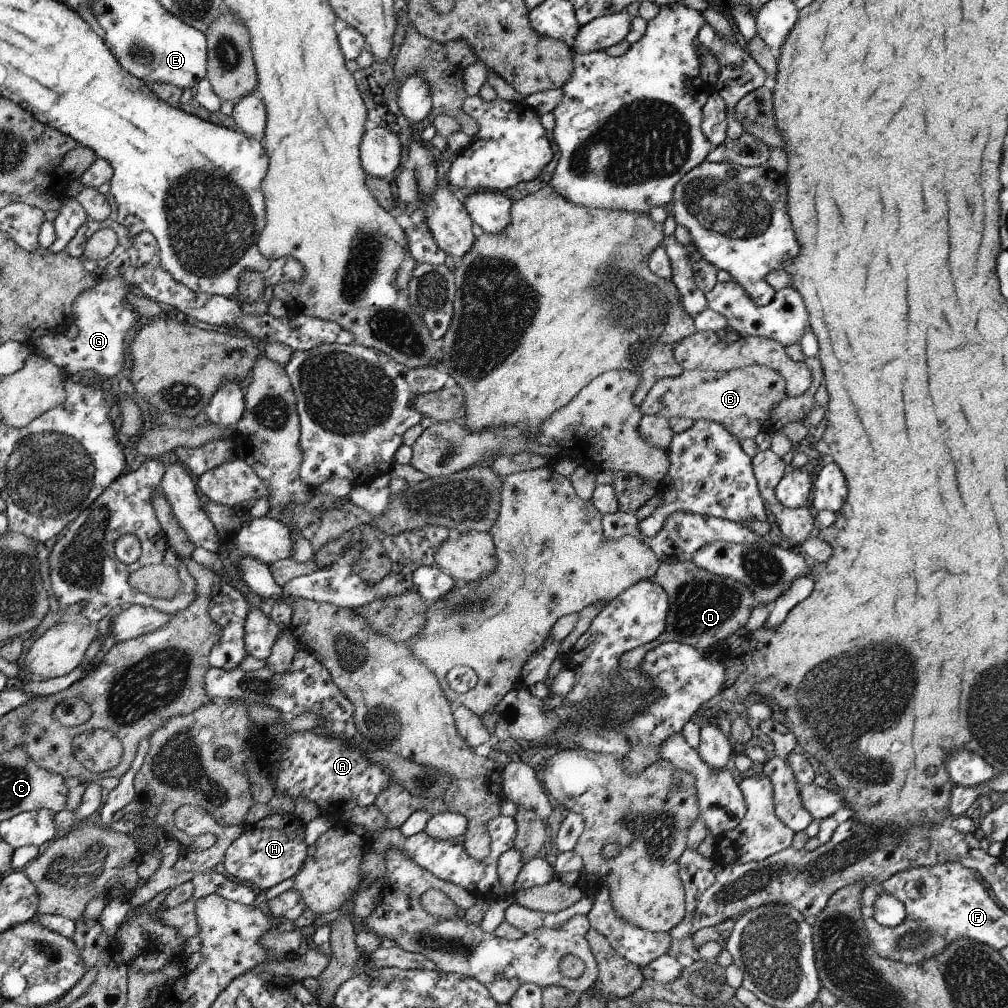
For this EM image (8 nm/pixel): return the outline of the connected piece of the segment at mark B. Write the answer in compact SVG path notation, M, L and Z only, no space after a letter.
M760 364L732 369L727 372L684 370L678 376L658 380L650 388L650 392L648 392L639 407L640 412L644 416L663 416L667 419L672 418L672 416L685 416L695 421L704 419L718 422L732 436L735 436L742 442L746 438L755 438L762 431L771 430L768 418L770 418L772 407L780 404L786 397L786 382L784 377L779 372L768 368L766 364Z

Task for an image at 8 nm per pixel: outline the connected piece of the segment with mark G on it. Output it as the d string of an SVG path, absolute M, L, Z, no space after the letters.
M122 276L114 280L97 281L92 288L82 292L72 304L73 323L78 328L76 338L64 334L49 333L36 343L38 353L50 359L56 366L62 367L68 376L84 370L92 370L97 375L109 377L130 366L126 352L126 334L136 326L139 314L128 303L131 293L130 284Z

